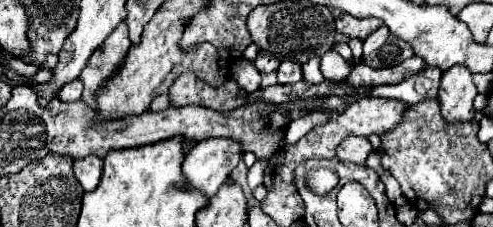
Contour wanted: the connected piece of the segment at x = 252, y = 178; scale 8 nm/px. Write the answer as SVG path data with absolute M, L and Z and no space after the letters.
M268 158L267 160L261 159L257 160L249 169L247 172L247 180L248 185L251 189L256 188L257 186L261 185L263 183L263 177L264 177L264 170L269 165L269 160L272 158Z

